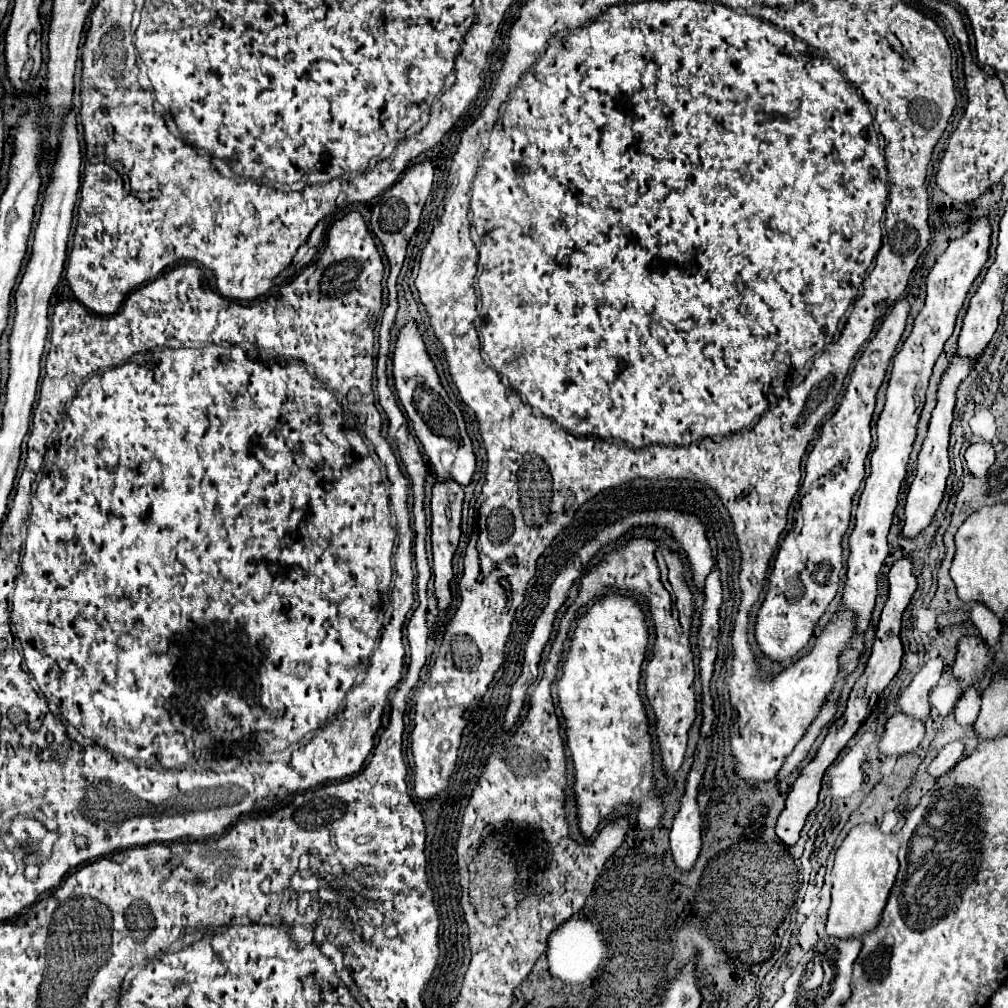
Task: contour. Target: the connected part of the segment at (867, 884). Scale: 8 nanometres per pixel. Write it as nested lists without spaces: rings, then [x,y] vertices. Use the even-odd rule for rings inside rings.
[[[857,824],[849,830],[839,850],[835,852],[831,870],[831,908],[827,934],[839,938],[863,936],[879,926],[881,912],[887,904],[889,890],[897,876],[899,840],[895,834],[883,834],[877,824]]]

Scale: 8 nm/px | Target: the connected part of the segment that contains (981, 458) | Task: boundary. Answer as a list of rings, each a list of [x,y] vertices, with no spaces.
[[[977,442],[971,444],[965,452],[965,460],[967,460],[967,468],[973,476],[981,478],[987,474],[989,466],[995,462],[995,450],[991,444],[987,442]]]

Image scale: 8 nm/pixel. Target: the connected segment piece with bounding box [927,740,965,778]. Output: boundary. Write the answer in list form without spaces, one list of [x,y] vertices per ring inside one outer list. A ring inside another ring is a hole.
[[[955,740],[955,742],[943,746],[941,752],[939,752],[939,754],[931,760],[931,764],[927,766],[929,776],[939,778],[939,776],[945,774],[949,768],[953,768],[953,766],[957,764],[957,760],[961,760],[961,756],[963,756],[963,748],[965,748],[965,744],[963,744],[961,740]]]

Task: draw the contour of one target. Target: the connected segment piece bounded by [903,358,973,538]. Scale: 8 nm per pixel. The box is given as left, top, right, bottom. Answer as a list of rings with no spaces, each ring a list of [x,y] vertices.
[[[951,358],[949,368],[947,368],[947,372],[941,378],[939,392],[937,392],[937,406],[931,412],[929,432],[927,432],[927,436],[923,440],[923,446],[921,446],[921,452],[919,452],[919,460],[917,460],[917,472],[913,476],[913,482],[911,482],[907,498],[905,498],[905,526],[903,526],[903,536],[905,538],[915,538],[919,532],[923,532],[931,524],[931,520],[933,520],[933,516],[935,516],[935,512],[937,512],[937,508],[941,504],[941,498],[943,498],[943,492],[945,492],[945,480],[949,476],[947,448],[949,448],[949,426],[953,422],[955,392],[957,392],[957,386],[961,384],[961,380],[967,378],[971,368],[973,368],[973,364],[969,360]]]

